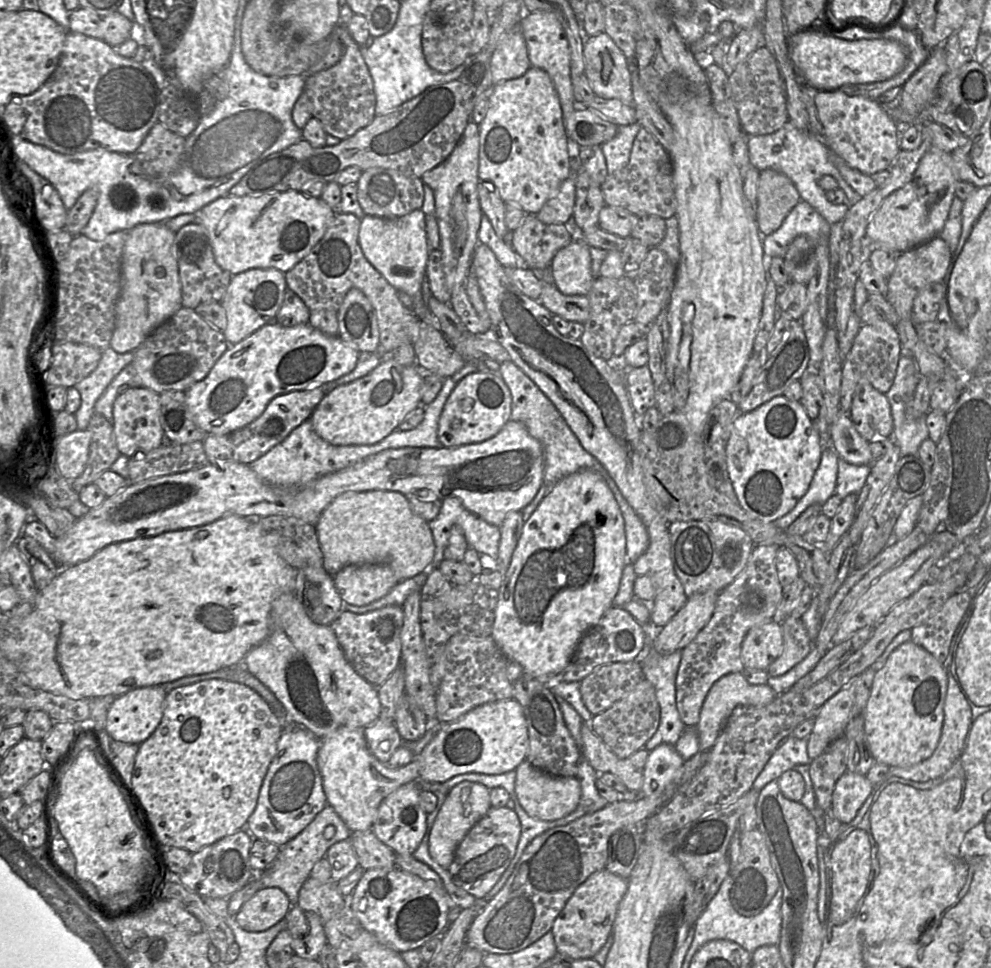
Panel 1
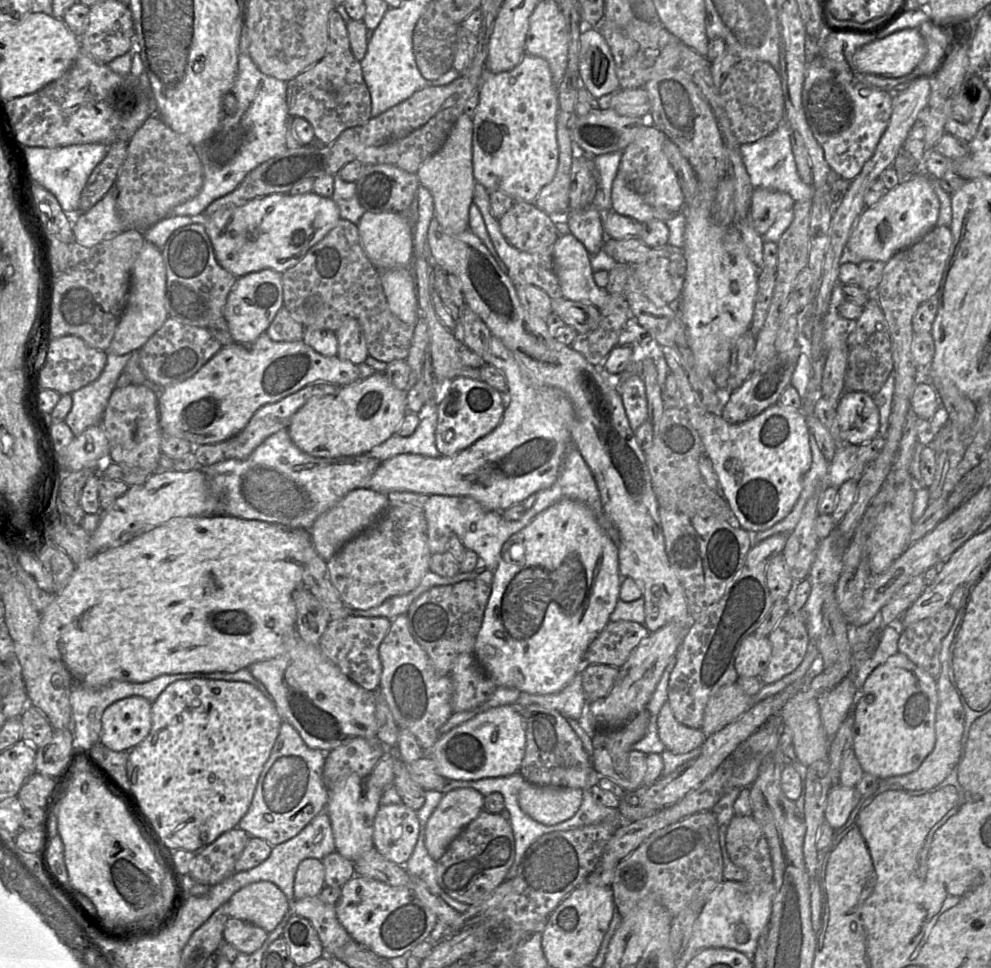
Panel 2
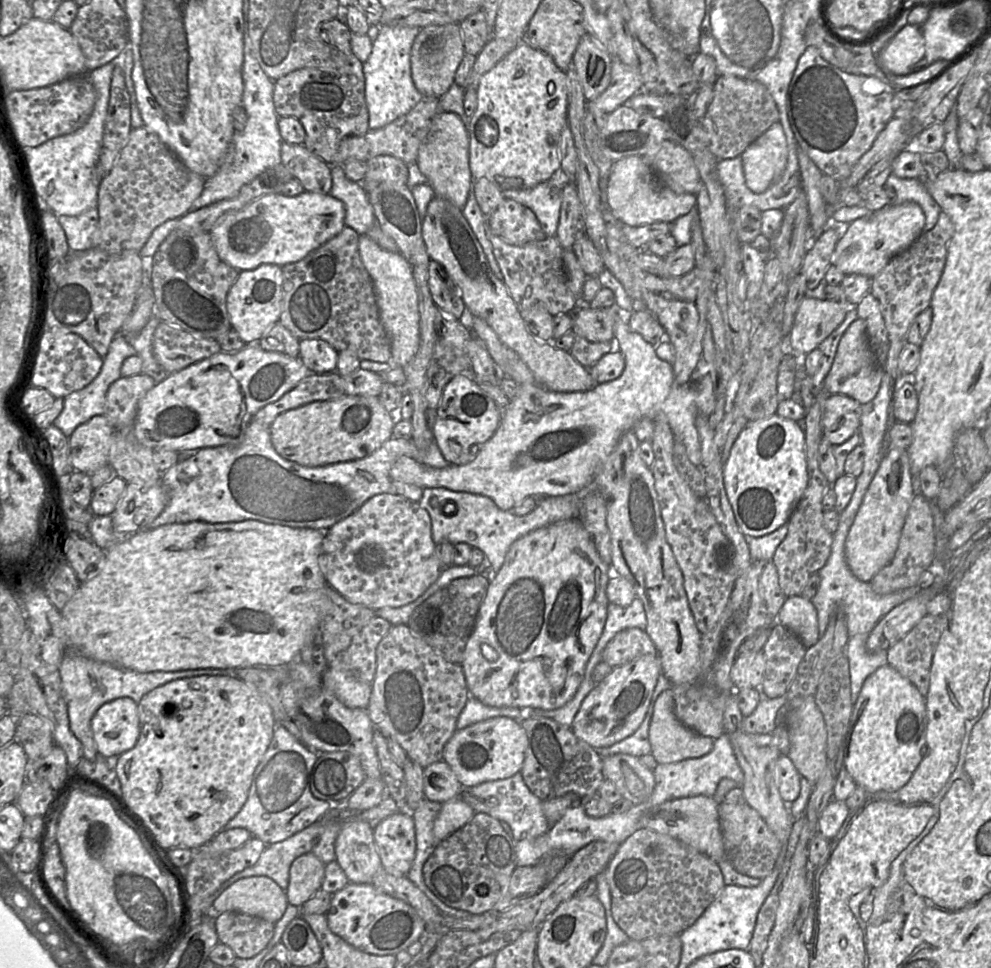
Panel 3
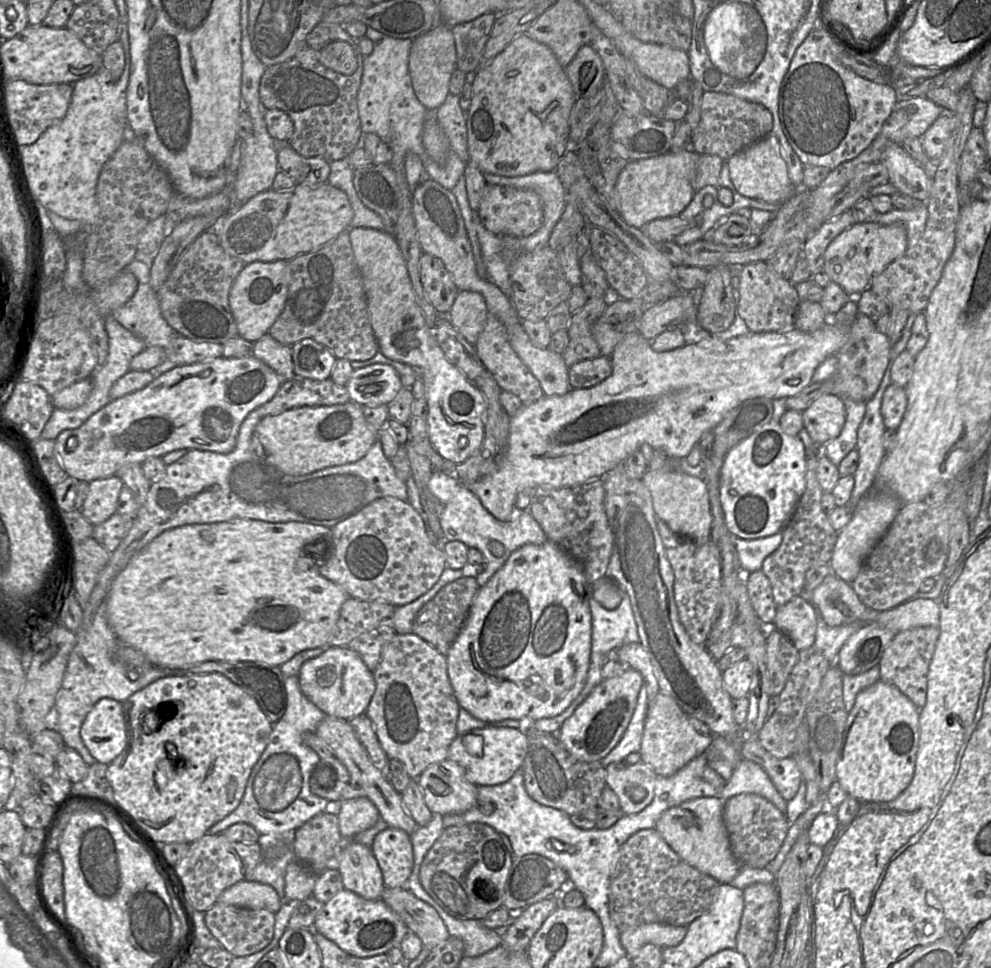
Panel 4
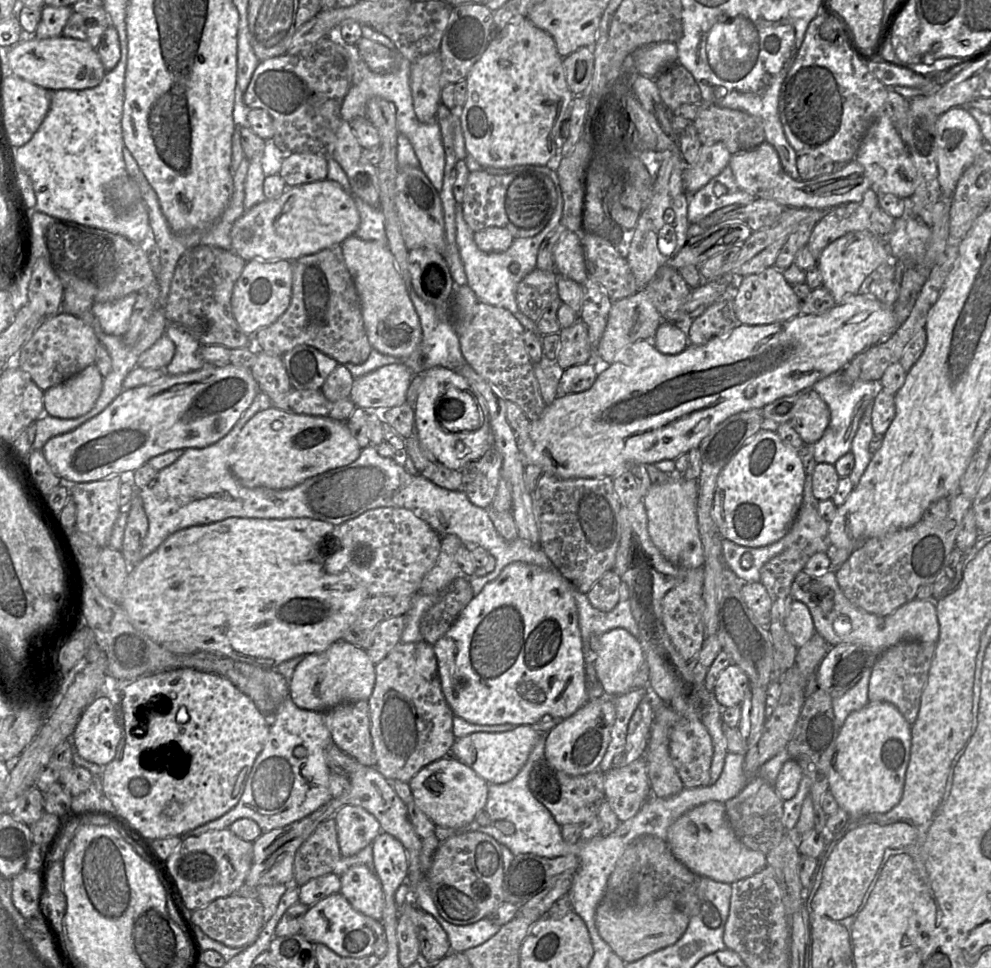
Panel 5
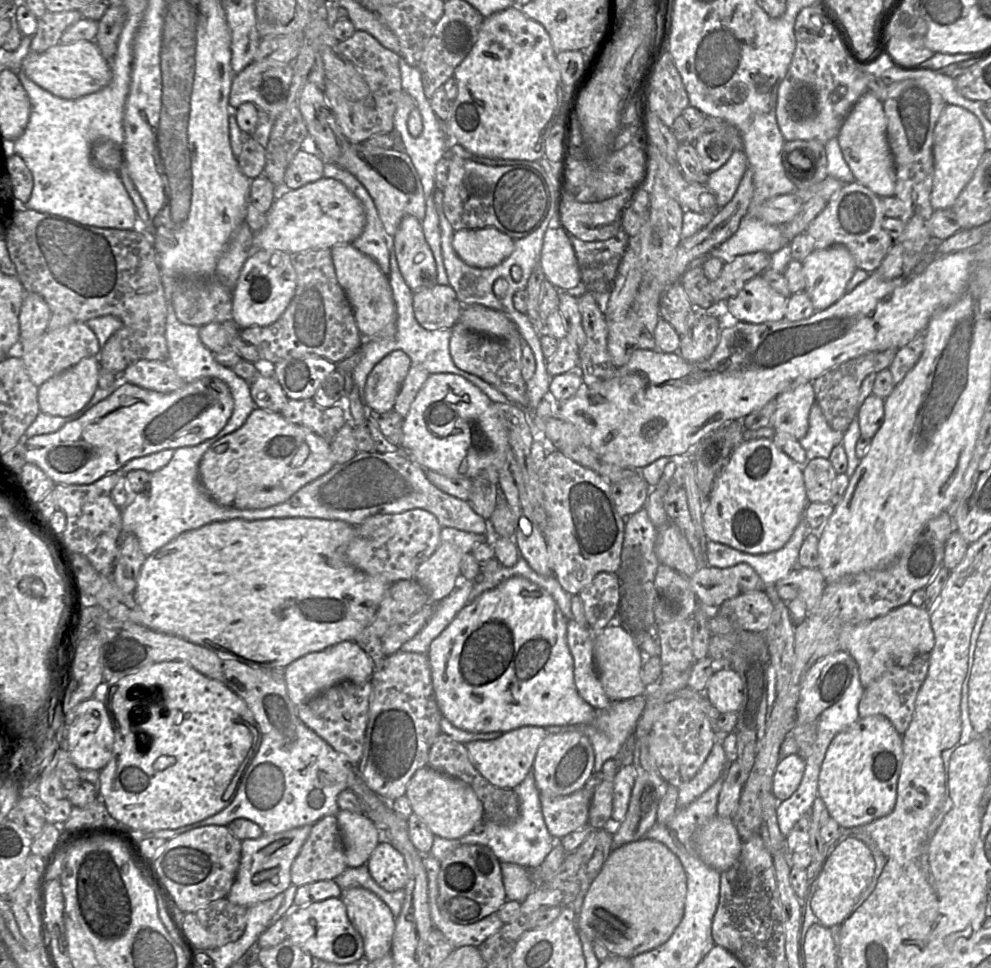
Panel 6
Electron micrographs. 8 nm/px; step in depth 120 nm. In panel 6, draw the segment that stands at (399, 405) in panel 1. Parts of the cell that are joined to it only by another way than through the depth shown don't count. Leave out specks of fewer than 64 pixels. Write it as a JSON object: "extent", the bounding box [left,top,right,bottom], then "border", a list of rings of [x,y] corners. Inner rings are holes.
{"extent":[199,407,335,509],"border":[[[255,407],[238,430],[216,441],[204,453],[199,464],[199,480],[209,497],[221,506],[265,509],[285,502],[300,488],[335,466],[330,442],[308,428],[288,422],[281,413]]]}

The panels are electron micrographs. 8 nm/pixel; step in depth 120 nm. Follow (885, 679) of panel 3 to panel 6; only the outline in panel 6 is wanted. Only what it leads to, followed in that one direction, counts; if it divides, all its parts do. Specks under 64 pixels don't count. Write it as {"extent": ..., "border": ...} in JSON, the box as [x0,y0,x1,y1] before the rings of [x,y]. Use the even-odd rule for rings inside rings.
{"extent":[818,715,903,829],"border":[[[881,715],[859,718],[830,743],[821,765],[818,796],[841,829],[869,824],[889,815],[896,804],[903,762],[902,735]]]}

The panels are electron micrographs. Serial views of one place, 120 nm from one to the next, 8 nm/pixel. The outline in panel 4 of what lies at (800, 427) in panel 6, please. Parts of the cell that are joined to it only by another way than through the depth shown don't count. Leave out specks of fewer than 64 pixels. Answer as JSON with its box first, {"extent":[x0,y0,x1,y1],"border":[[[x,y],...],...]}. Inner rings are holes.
{"extent":[802,394,846,445],"border":[[[824,394],[802,412],[803,428],[816,445],[837,438],[846,421],[845,405],[836,395]]]}

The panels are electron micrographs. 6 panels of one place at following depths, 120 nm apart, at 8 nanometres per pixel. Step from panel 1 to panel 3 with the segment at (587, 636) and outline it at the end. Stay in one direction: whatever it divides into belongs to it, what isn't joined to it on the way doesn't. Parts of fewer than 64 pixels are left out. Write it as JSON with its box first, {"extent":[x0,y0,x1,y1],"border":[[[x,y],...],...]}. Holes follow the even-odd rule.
{"extent":[602,628,657,668],"border":[[[627,628],[609,641],[603,651],[602,661],[615,668],[644,655],[656,654],[657,649],[645,631]]]}

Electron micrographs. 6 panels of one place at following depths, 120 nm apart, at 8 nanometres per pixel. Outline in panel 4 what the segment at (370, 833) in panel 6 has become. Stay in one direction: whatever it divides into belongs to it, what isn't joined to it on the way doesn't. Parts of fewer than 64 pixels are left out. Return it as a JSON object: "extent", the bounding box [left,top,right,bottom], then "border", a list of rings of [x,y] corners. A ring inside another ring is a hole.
{"extent":[337,797,380,840],"border":[[[366,797],[341,801],[337,805],[339,830],[344,840],[351,840],[357,834],[374,826],[380,819],[379,811]]]}

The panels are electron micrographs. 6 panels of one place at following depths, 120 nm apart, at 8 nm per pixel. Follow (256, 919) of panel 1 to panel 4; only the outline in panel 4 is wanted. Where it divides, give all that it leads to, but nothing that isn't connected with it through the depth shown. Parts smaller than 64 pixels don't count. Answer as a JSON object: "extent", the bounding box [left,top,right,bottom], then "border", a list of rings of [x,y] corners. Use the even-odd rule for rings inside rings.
{"extent":[217,880,282,914],"border":[[[247,880],[237,882],[224,890],[217,902],[248,909],[265,909],[274,914],[282,904],[272,886]]]}

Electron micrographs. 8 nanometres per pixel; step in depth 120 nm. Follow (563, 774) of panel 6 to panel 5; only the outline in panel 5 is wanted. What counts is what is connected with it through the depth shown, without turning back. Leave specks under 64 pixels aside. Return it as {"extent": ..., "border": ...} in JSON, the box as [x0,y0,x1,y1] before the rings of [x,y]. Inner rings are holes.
{"extent":[544,694,615,776],"border":[[[603,694],[589,699],[573,715],[545,733],[544,758],[555,769],[572,776],[584,775],[598,769],[611,739],[615,716],[613,696]]]}

